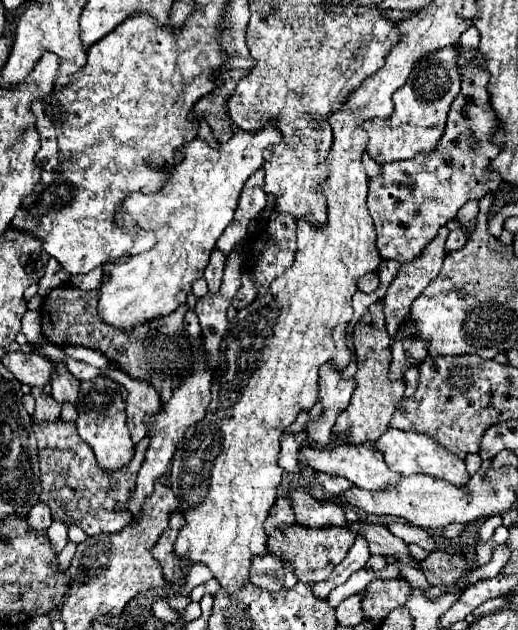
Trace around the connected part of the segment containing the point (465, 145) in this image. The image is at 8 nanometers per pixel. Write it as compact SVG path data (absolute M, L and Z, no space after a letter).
M456 46L456 52L458 66L466 68L466 74L462 76L462 90L450 106L446 130L434 152L428 158L414 156L410 160L382 164L380 174L368 180L368 210L378 234L376 248L382 258L398 260L400 264L414 260L434 240L438 230L456 218L464 202L482 200L502 184L498 172L490 170L490 160L498 156L498 148L490 142L490 136L498 130L498 120L490 108L490 94L486 90L490 74L478 66L478 52L474 52L470 64L466 64L460 46Z

